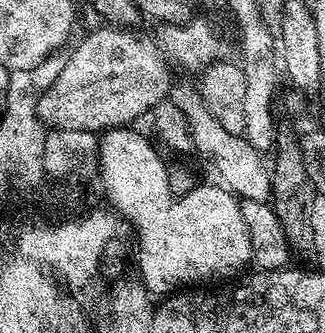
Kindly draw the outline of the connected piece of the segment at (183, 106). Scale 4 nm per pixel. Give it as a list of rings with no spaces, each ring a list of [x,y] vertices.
[[[188,83],[181,87],[180,84],[173,86],[170,99],[185,114],[195,154],[212,162],[213,169],[220,174],[219,182],[241,200],[265,202],[272,194],[272,177],[266,163],[264,167],[265,158],[260,152],[249,145],[244,135],[235,135],[223,127],[222,121],[218,121],[218,117],[214,117],[214,113],[204,106],[204,98],[193,84],[192,87]]]

